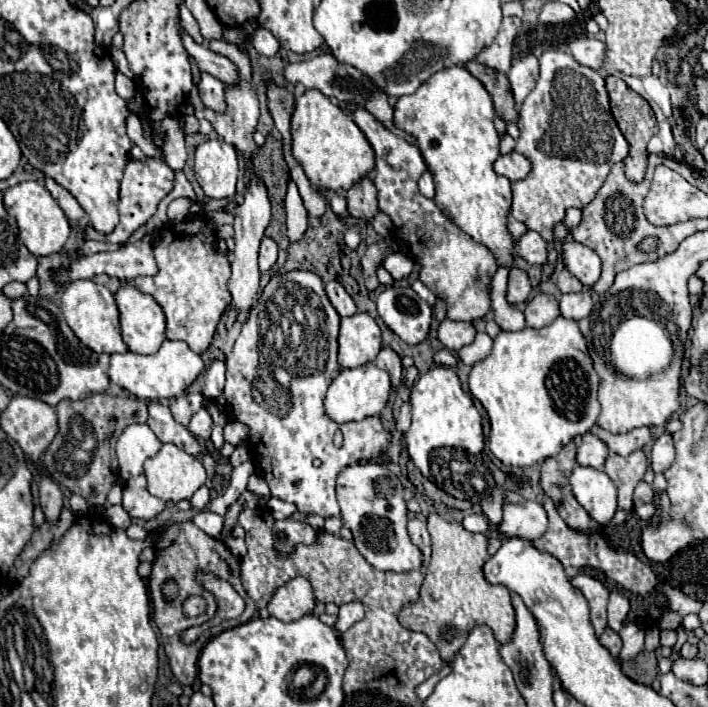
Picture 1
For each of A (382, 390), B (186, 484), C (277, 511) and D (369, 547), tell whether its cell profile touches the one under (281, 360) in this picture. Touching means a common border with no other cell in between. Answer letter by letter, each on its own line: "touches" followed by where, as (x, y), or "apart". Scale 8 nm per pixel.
A: touches (332, 417)
B: apart
C: touches (286, 501)
D: touches (338, 477)

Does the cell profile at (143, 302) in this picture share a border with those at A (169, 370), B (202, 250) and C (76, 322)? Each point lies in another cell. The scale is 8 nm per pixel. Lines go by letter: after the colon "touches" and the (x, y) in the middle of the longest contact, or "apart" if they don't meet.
A: touches (147, 354)
B: touches (154, 300)
C: touches (119, 320)

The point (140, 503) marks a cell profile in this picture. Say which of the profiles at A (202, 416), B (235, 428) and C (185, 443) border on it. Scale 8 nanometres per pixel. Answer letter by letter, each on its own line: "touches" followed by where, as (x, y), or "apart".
A: apart
B: apart
C: apart

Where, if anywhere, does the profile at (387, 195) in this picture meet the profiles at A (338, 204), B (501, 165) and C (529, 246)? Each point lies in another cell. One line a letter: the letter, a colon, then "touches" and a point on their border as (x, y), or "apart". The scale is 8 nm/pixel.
A: apart
B: apart
C: apart

